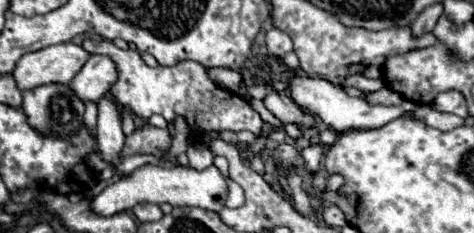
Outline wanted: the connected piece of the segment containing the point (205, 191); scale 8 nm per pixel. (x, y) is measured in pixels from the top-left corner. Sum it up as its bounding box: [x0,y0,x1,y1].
[90,165,228,215]

